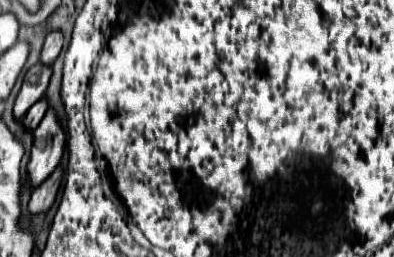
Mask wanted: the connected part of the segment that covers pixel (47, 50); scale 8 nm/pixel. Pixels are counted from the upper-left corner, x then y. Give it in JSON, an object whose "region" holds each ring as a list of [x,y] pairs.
{"region":[[[59,31],[47,33],[47,39],[45,39],[45,45],[43,45],[39,63],[43,63],[43,65],[53,65],[55,59],[57,59],[57,55],[61,53],[61,47],[63,47],[63,35],[61,35]]]}

